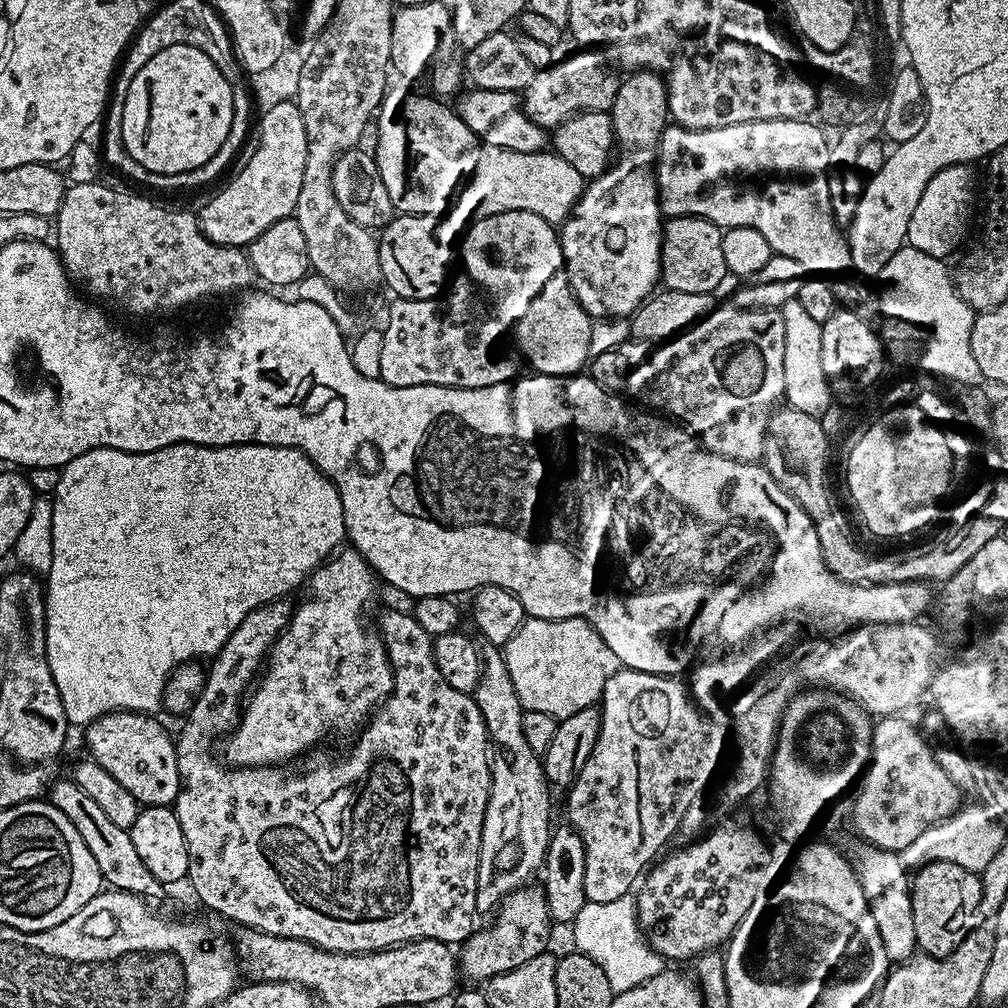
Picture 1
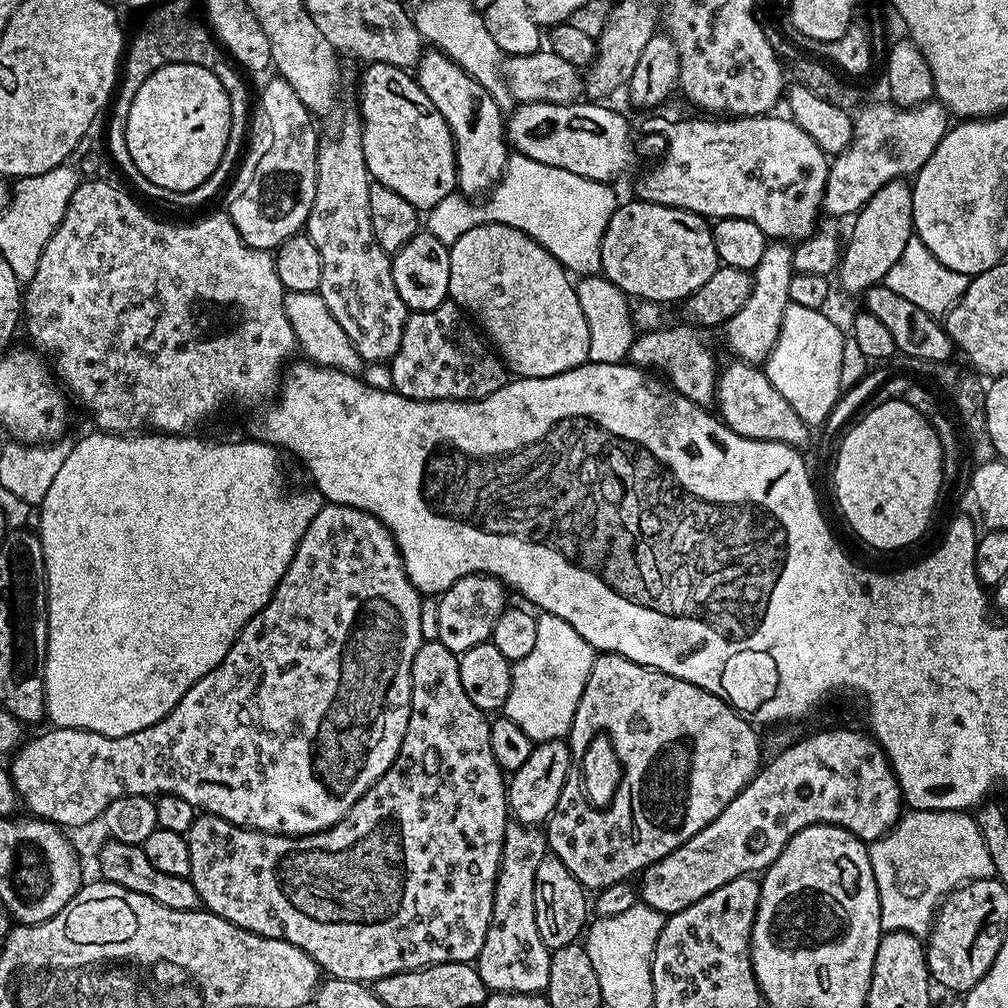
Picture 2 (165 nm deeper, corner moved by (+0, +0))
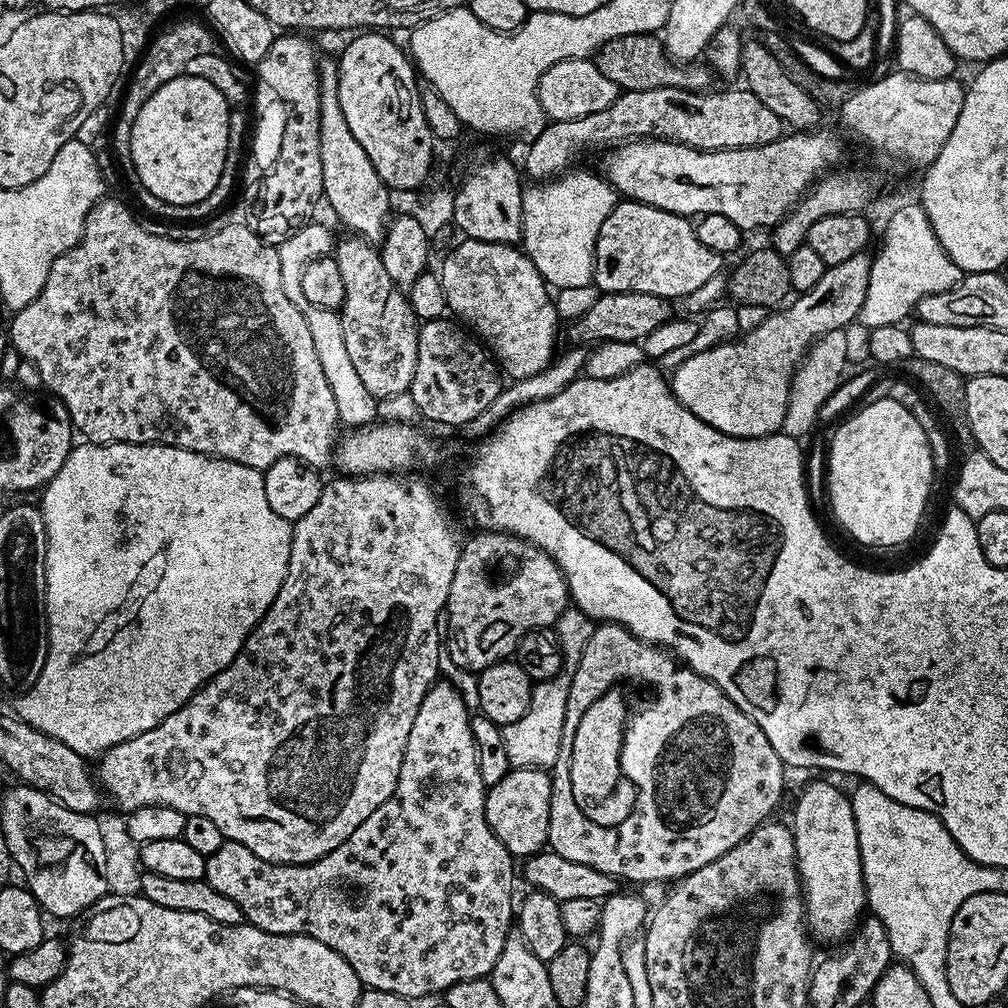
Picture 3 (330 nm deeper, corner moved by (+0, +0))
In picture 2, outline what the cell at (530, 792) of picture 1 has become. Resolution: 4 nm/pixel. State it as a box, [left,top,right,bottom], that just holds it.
[474,823,552,994]

